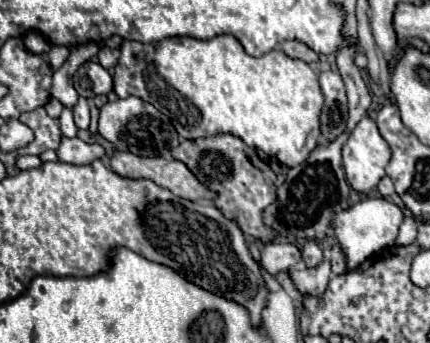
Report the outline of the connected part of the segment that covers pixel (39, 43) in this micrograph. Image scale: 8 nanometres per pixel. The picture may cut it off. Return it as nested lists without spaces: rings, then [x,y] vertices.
[[[29,32],[29,34],[23,38],[23,42],[25,42],[25,48],[27,48],[29,52],[33,52],[33,54],[43,54],[43,48],[47,48],[47,42],[45,42],[37,32]]]

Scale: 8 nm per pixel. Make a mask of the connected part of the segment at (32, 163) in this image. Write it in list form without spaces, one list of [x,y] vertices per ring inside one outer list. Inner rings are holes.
[[[36,155],[18,156],[16,160],[16,166],[20,170],[38,168],[41,164],[43,164],[43,161]]]

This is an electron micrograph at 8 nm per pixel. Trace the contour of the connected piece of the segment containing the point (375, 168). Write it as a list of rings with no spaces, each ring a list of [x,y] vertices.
[[[365,116],[351,130],[343,144],[343,170],[349,186],[367,194],[385,176],[385,166],[391,158],[391,148],[377,130],[377,124]]]

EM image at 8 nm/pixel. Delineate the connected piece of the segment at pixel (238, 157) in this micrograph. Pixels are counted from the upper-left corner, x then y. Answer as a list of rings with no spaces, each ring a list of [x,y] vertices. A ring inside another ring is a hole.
[[[231,134],[183,140],[177,148],[171,150],[171,154],[175,160],[181,160],[201,184],[215,192],[215,208],[219,208],[227,220],[237,222],[243,234],[249,234],[261,242],[269,242],[277,236],[277,232],[263,222],[263,210],[277,198],[277,176],[267,162],[257,160],[255,150],[251,150],[243,140]]]

